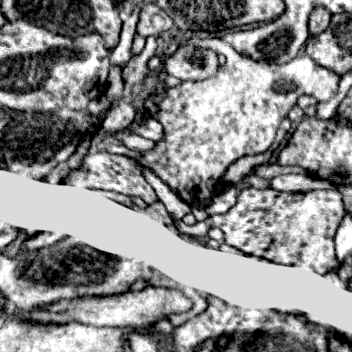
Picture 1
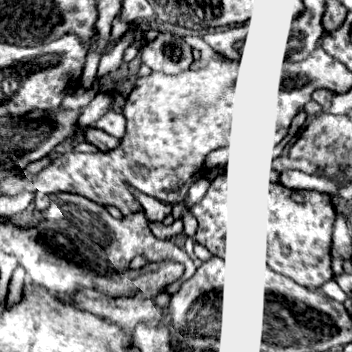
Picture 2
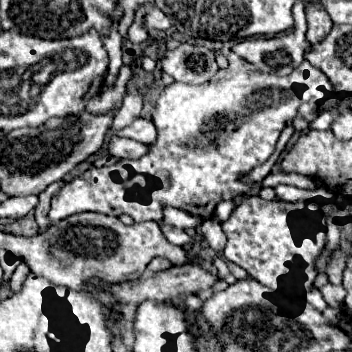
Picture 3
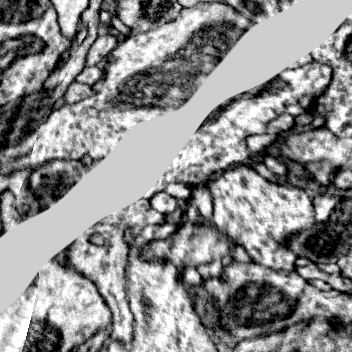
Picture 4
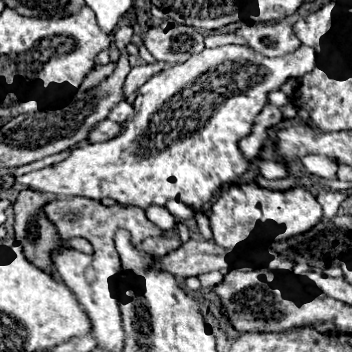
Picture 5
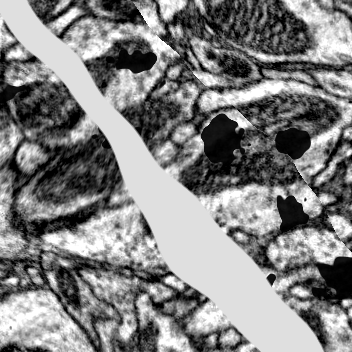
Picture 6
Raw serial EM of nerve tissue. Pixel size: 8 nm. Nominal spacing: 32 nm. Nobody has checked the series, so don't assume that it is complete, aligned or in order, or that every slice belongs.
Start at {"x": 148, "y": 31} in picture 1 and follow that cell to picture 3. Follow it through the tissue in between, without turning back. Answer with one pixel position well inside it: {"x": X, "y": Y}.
{"x": 157, "y": 19}

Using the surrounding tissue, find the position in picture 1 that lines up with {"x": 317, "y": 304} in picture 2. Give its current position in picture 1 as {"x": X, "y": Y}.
{"x": 295, "y": 330}

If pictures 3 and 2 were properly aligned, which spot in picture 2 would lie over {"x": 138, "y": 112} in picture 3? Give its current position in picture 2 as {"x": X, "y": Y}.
{"x": 107, "y": 104}

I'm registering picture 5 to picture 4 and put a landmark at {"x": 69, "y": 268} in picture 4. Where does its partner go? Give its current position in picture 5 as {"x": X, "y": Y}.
{"x": 44, "y": 266}

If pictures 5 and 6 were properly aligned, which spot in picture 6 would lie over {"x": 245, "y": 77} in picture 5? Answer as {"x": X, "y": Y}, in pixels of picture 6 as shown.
{"x": 322, "y": 114}

